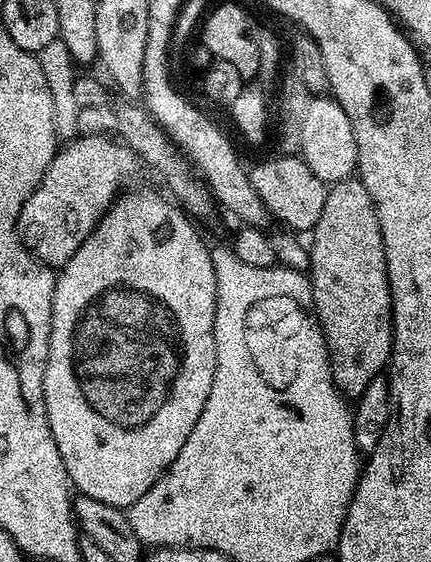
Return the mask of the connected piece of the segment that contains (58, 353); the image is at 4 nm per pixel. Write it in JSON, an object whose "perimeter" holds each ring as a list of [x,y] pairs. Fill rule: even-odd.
{"perimeter":[[[136,188],[117,195],[108,207],[96,229],[78,246],[74,258],[59,269],[52,295],[52,325],[50,326],[50,346],[48,364],[44,368],[44,405],[50,434],[58,454],[62,454],[62,466],[66,466],[71,487],[81,496],[98,498],[115,508],[129,509],[158,478],[162,478],[168,467],[178,458],[178,450],[186,446],[190,430],[210,398],[210,386],[216,373],[216,343],[214,342],[214,318],[216,317],[216,279],[209,245],[204,245],[195,223],[167,195],[159,196],[148,188]]]}

